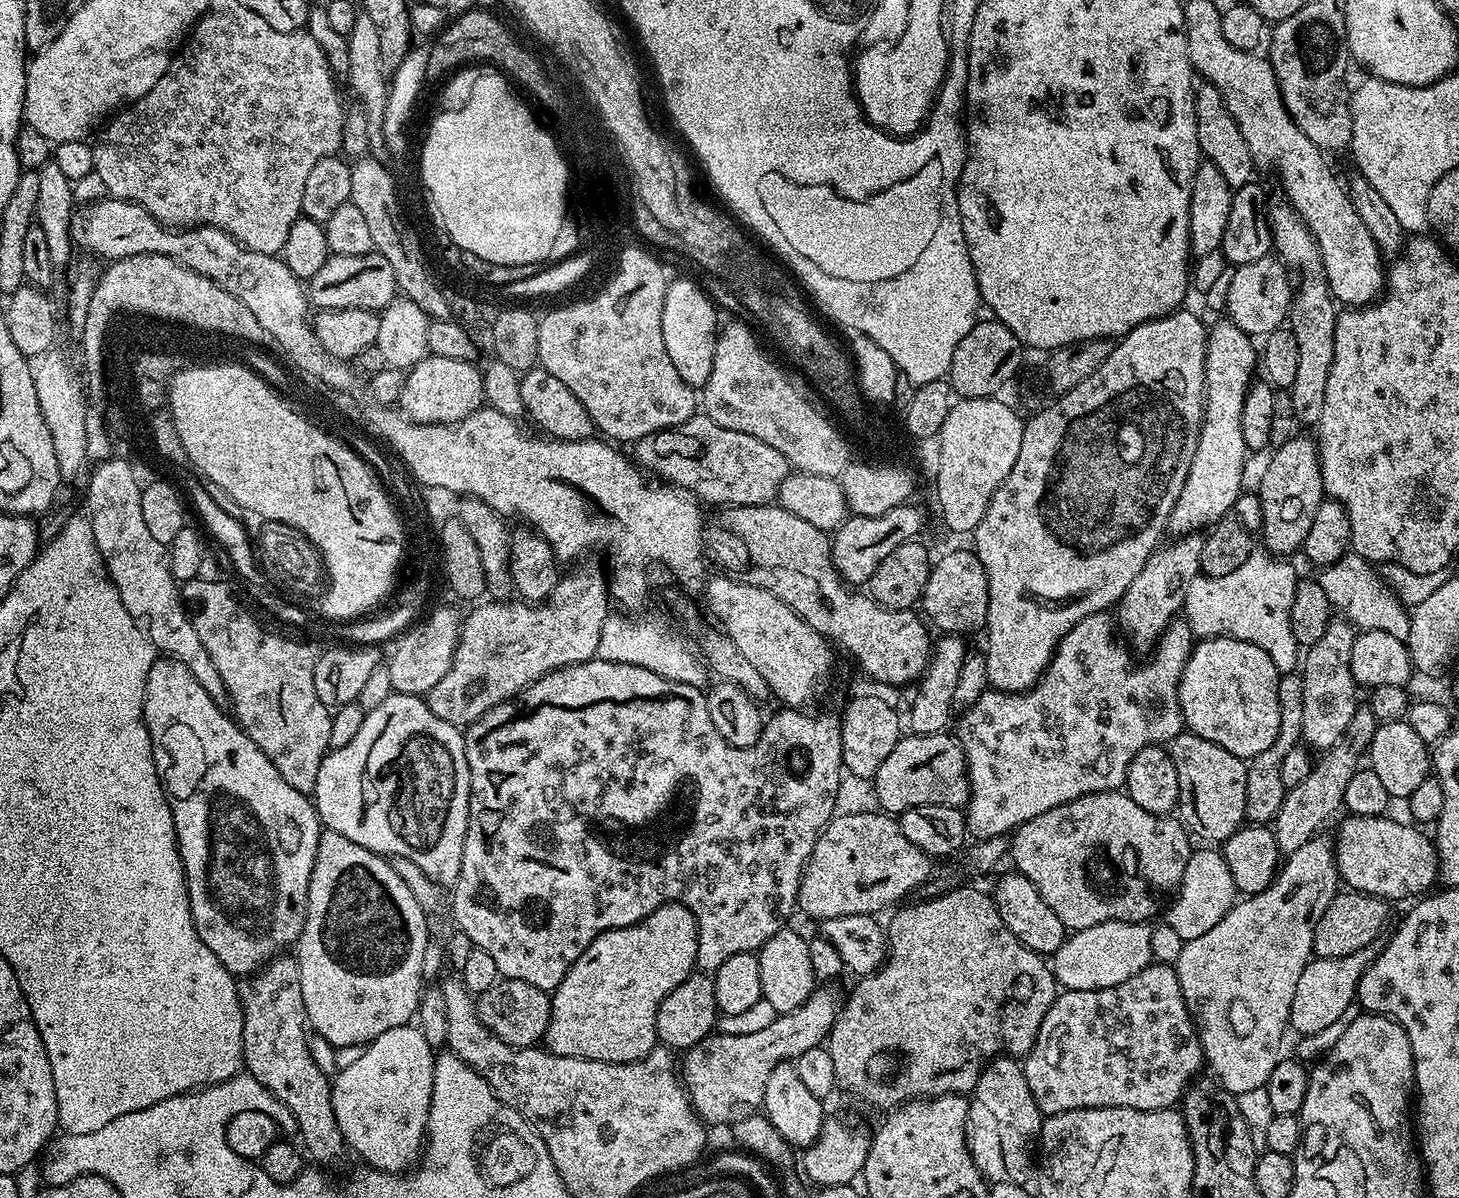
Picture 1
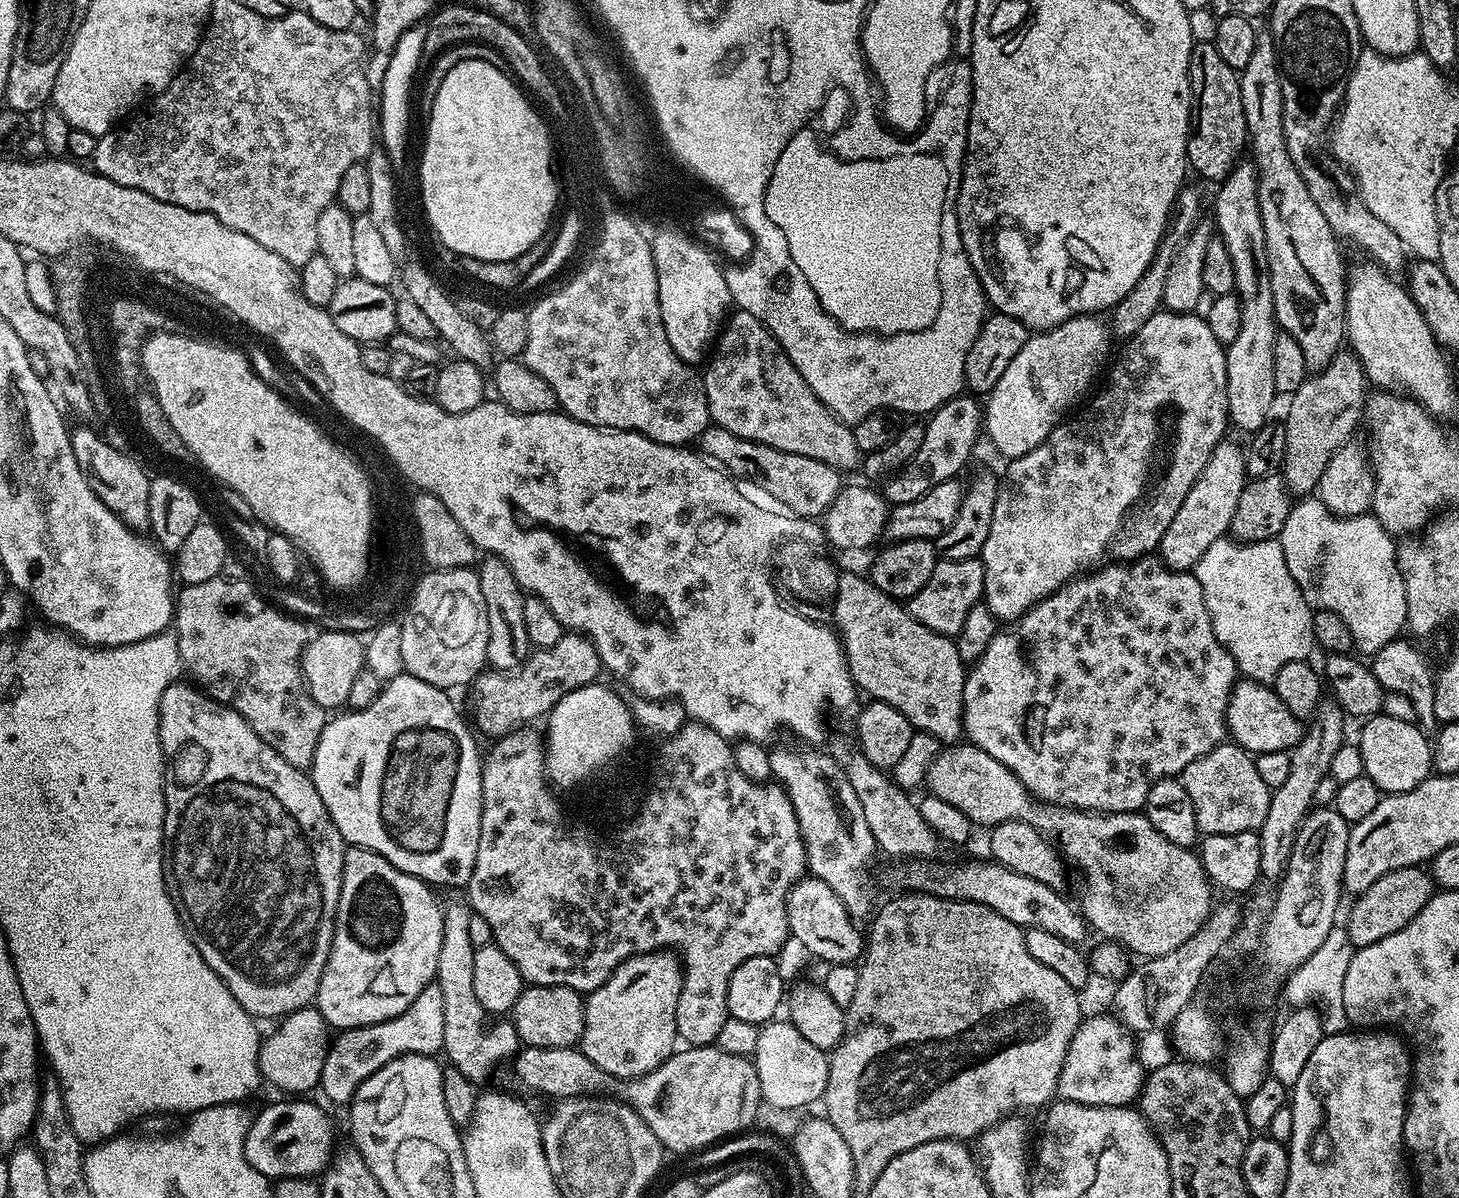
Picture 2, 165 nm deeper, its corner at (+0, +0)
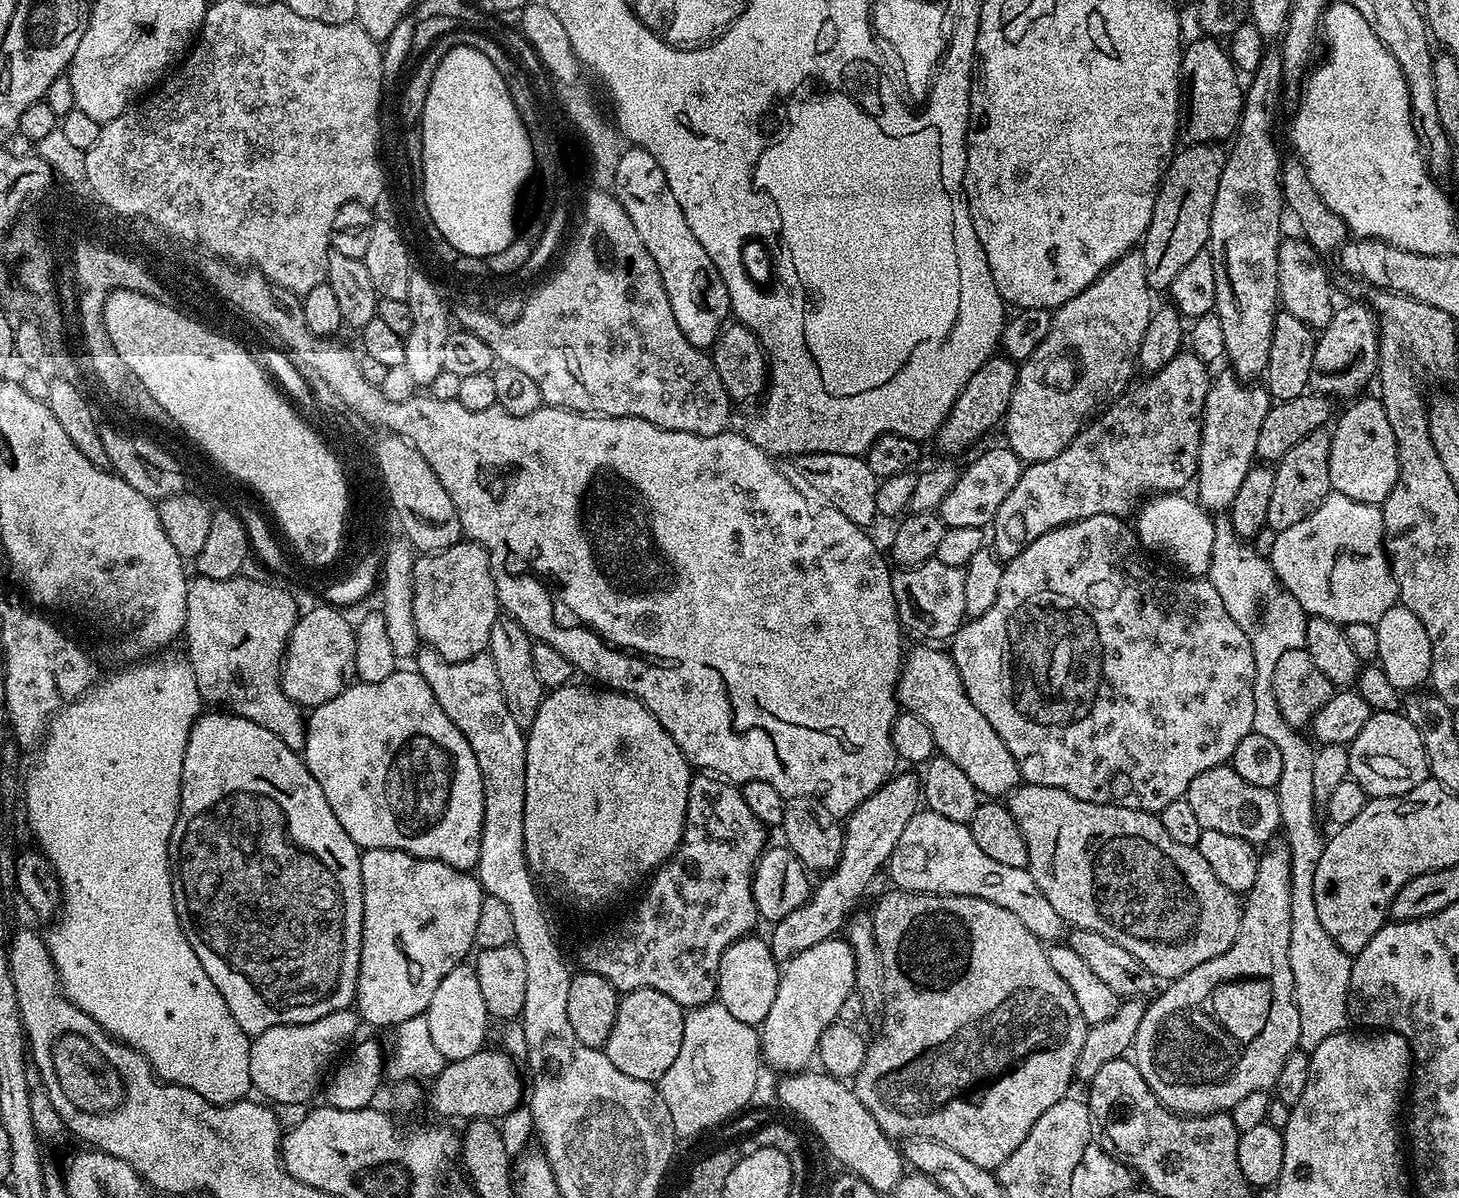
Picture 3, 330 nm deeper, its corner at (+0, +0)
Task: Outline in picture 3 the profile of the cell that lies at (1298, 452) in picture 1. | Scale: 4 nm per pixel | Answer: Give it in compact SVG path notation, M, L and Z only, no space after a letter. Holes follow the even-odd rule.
M1348 302L1335 309L1328 325L1316 337L1312 373L1309 385L1319 395L1347 401L1356 398L1376 374L1378 350L1380 349L1380 329L1378 317L1364 302Z

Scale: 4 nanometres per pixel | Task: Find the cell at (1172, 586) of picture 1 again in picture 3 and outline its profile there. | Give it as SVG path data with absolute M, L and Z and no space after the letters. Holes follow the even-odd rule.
M1235 375L1220 376L1211 381L1204 403L1204 419L1200 421L1200 453L1194 481L1195 499L1209 513L1227 513L1234 494L1242 487L1242 478L1254 466L1256 447L1262 422L1270 407L1267 387L1253 386Z

